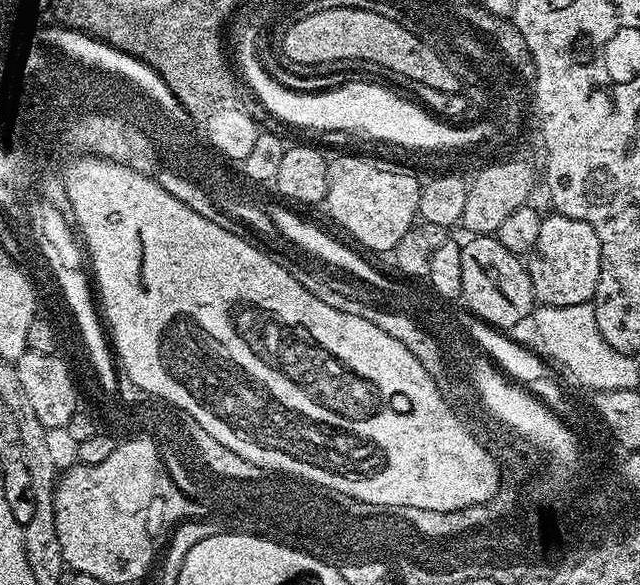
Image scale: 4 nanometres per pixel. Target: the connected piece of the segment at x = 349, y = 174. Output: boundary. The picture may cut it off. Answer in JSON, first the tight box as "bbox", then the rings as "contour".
{"bbox":[325,154,422,253],"contour":[[[355,154],[331,159],[326,173],[325,207],[330,207],[331,218],[364,247],[389,253],[416,223],[422,184],[413,171],[388,166],[385,160],[375,160],[373,156]]]}

